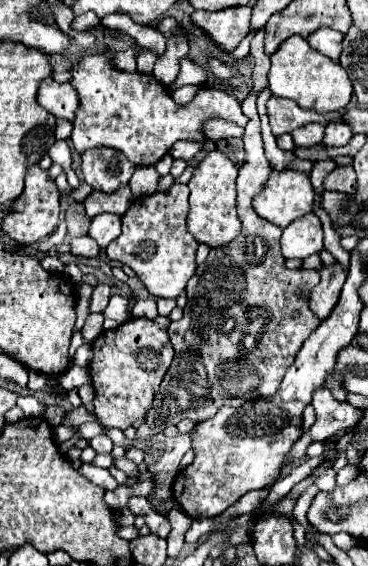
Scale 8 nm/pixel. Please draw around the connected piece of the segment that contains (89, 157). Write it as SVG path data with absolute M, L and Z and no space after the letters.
M111 147L87 149L81 159L85 183L103 193L113 193L121 185L127 185L135 171L135 165L121 151Z

